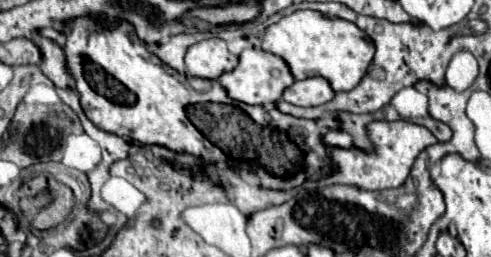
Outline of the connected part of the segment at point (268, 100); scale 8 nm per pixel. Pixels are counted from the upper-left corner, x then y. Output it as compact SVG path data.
M250 47L240 53L238 65L232 71L220 75L218 83L226 89L228 97L234 101L242 101L248 105L274 105L276 99L282 95L282 91L294 83L294 77L290 73L288 65L284 63L284 59L280 59L278 55L272 55L268 51Z

